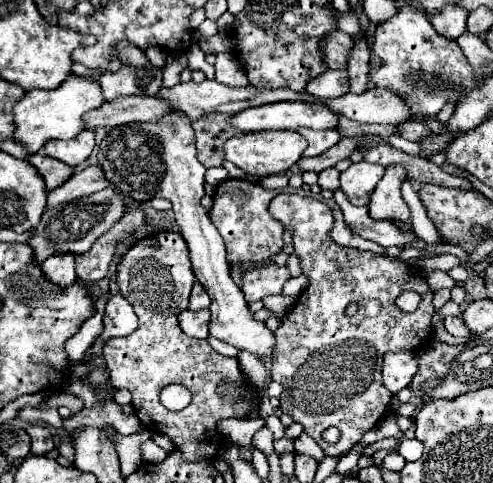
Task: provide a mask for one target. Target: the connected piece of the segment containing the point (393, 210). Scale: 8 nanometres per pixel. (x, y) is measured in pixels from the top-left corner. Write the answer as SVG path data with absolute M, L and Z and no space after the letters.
M388 166L384 170L382 180L378 182L372 200L370 200L370 216L374 220L408 220L410 208L400 196L400 186L406 180L406 168L404 166Z

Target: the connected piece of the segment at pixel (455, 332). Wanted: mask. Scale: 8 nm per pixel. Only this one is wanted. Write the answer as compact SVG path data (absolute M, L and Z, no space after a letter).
M452 316L444 318L444 328L446 328L452 336L464 336L464 338L470 336L470 330L468 330L466 324L462 322L462 318L452 318Z

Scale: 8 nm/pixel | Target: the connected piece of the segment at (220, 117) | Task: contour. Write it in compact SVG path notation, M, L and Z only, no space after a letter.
M208 112L200 116L196 122L192 122L192 128L196 132L196 148L198 148L198 160L204 168L222 166L224 152L222 146L232 136L242 136L242 130L236 130L230 124L230 118L234 114L220 114L220 112Z

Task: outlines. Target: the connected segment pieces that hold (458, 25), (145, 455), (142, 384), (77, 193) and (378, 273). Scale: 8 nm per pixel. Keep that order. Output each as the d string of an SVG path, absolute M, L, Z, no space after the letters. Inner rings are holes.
M446 6L440 14L430 18L430 24L440 36L456 40L466 32L466 10L460 10L460 6Z
M146 440L142 446L140 446L140 456L142 460L148 460L148 462L158 462L158 460L164 460L168 454L154 444L154 440Z
M162 232L158 236L150 236L146 240L136 242L128 254L118 264L118 288L120 294L132 304L136 316L138 316L138 328L122 338L110 338L104 344L104 360L110 374L110 384L114 388L126 388L132 394L132 404L138 420L142 426L150 432L166 434L176 448L182 452L186 462L198 462L198 460L214 460L224 438L218 432L218 422L226 418L248 418L250 410L256 402L258 390L252 386L250 380L240 370L240 364L236 358L226 358L210 348L206 340L190 338L182 332L178 326L178 314L188 308L188 296L194 284L194 274L190 268L188 258L188 246L184 238L180 238L178 232ZM170 384L182 384L190 390L192 402L180 412L170 412L160 404L160 390Z
M90 166L82 172L76 172L64 186L48 192L48 206L66 204L66 202L72 202L74 198L94 194L108 186L110 186L110 182L106 180L104 170L100 166Z
M278 194L270 202L270 214L282 224L290 224L294 228L294 252L300 258L302 274L308 278L306 290L298 296L296 304L286 312L282 324L274 332L276 350L270 376L286 388L282 394L282 412L290 414L294 422L302 424L304 432L310 434L328 456L338 458L346 454L362 438L364 432L372 430L388 410L390 394L382 384L382 356L394 350L418 350L430 344L434 292L414 268L398 258L338 246L330 238L330 230L334 226L332 210L320 200L304 198L300 194ZM406 290L418 292L422 296L420 306L414 312L402 312L396 306L396 298ZM352 302L356 302L358 312L354 316L348 316L346 308ZM330 426L336 426L340 430L340 438L336 444L328 444L322 440L324 430Z

